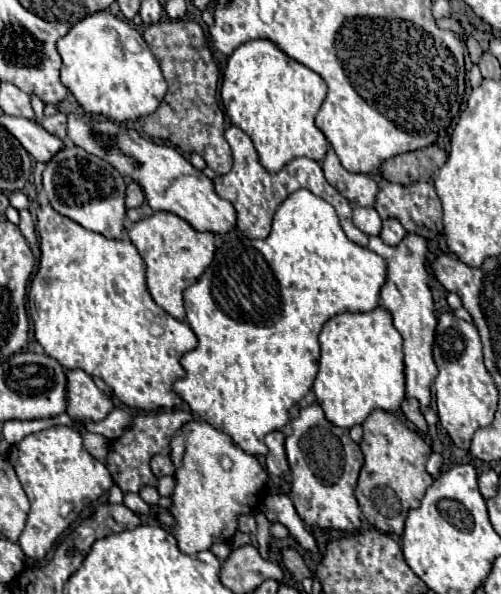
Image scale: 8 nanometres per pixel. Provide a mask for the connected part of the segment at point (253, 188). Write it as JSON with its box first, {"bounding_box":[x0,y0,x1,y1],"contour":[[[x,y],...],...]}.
{"bounding_box":[214,126,368,246],"contour":[[[230,126],[230,128],[226,128],[224,136],[228,140],[228,144],[230,144],[234,166],[232,166],[232,170],[228,174],[214,178],[214,188],[216,188],[216,194],[220,198],[226,198],[226,200],[230,200],[234,204],[234,208],[238,212],[238,230],[242,234],[246,234],[248,238],[266,238],[268,230],[272,226],[274,212],[278,210],[278,206],[288,198],[288,194],[292,194],[292,192],[296,192],[300,188],[306,188],[312,194],[316,194],[318,198],[324,198],[326,202],[330,202],[334,206],[334,210],[338,214],[338,220],[340,220],[340,226],[342,226],[344,234],[352,242],[356,242],[360,246],[368,244],[368,236],[364,232],[360,232],[354,226],[354,222],[352,222],[352,206],[350,206],[350,202],[344,196],[340,196],[336,188],[332,188],[328,184],[328,180],[324,178],[324,172],[322,172],[322,168],[320,168],[320,164],[316,160],[296,158],[296,160],[288,162],[280,172],[270,174],[258,162],[258,156],[256,156],[256,150],[252,146],[252,140],[240,128]]]}

